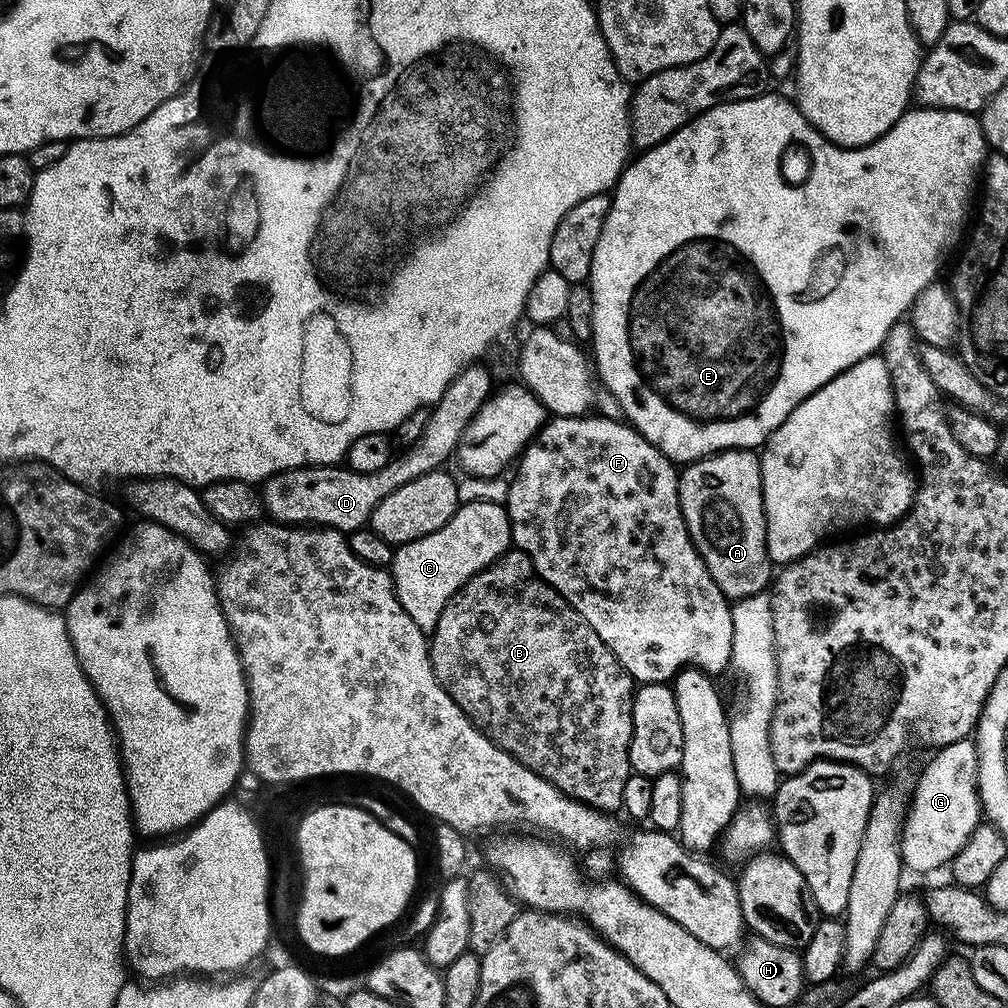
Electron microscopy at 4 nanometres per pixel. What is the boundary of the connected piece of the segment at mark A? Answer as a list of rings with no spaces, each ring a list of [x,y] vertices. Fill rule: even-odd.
[[[731,448],[725,452],[716,452],[713,456],[708,456],[704,460],[696,460],[693,464],[683,465],[679,469],[678,475],[680,478],[678,482],[680,509],[684,515],[688,533],[692,536],[692,545],[696,547],[696,553],[704,560],[704,564],[710,570],[710,574],[714,578],[716,585],[724,591],[724,595],[732,602],[739,602],[761,595],[769,587],[770,581],[773,579],[774,565],[771,557],[768,556],[768,547],[766,546],[766,514],[764,513],[764,491],[762,490],[759,455],[747,448]]]

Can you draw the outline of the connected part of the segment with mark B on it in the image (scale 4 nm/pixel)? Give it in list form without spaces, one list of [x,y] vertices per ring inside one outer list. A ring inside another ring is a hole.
[[[509,550],[503,556],[499,556],[488,567],[483,568],[477,576],[472,576],[463,586],[456,591],[446,602],[442,614],[436,623],[436,629],[430,633],[428,641],[428,653],[430,654],[430,666],[434,670],[434,678],[454,698],[454,702],[466,714],[469,722],[478,731],[490,738],[490,742],[498,745],[503,752],[508,752],[522,766],[526,766],[534,774],[538,774],[546,782],[550,782],[560,791],[565,792],[571,800],[577,800],[580,804],[587,804],[598,812],[616,814],[621,811],[622,789],[626,786],[626,778],[633,775],[630,766],[630,738],[632,737],[632,697],[634,695],[634,681],[630,673],[614,658],[612,651],[594,634],[594,626],[574,610],[574,606],[565,596],[558,594],[545,582],[532,565],[525,552]]]

